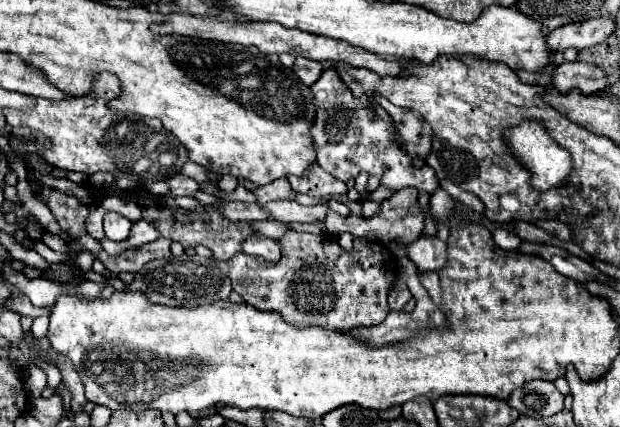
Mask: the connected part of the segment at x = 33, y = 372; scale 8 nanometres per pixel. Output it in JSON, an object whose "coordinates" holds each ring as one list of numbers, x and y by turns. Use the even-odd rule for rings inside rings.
{"coordinates":[[29,363,26,367,27,389,30,397,40,397,47,385,46,373,37,365]]}

